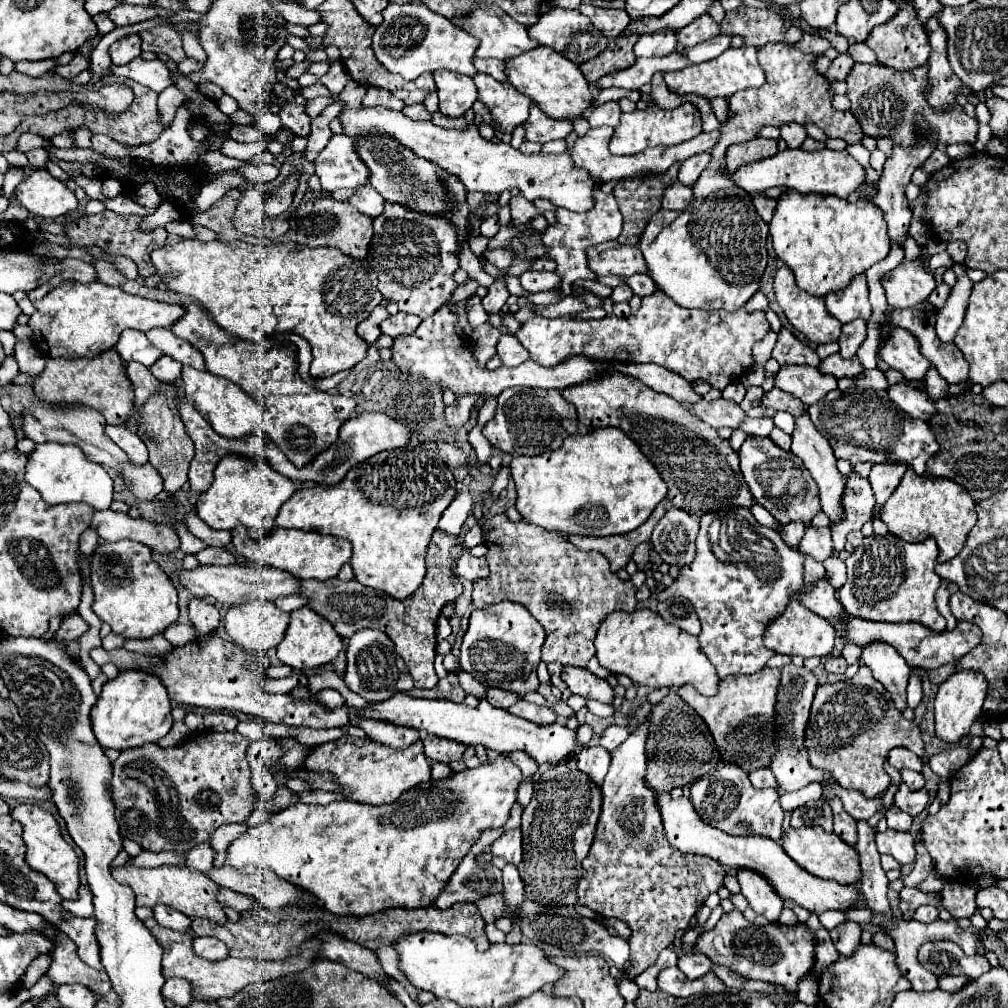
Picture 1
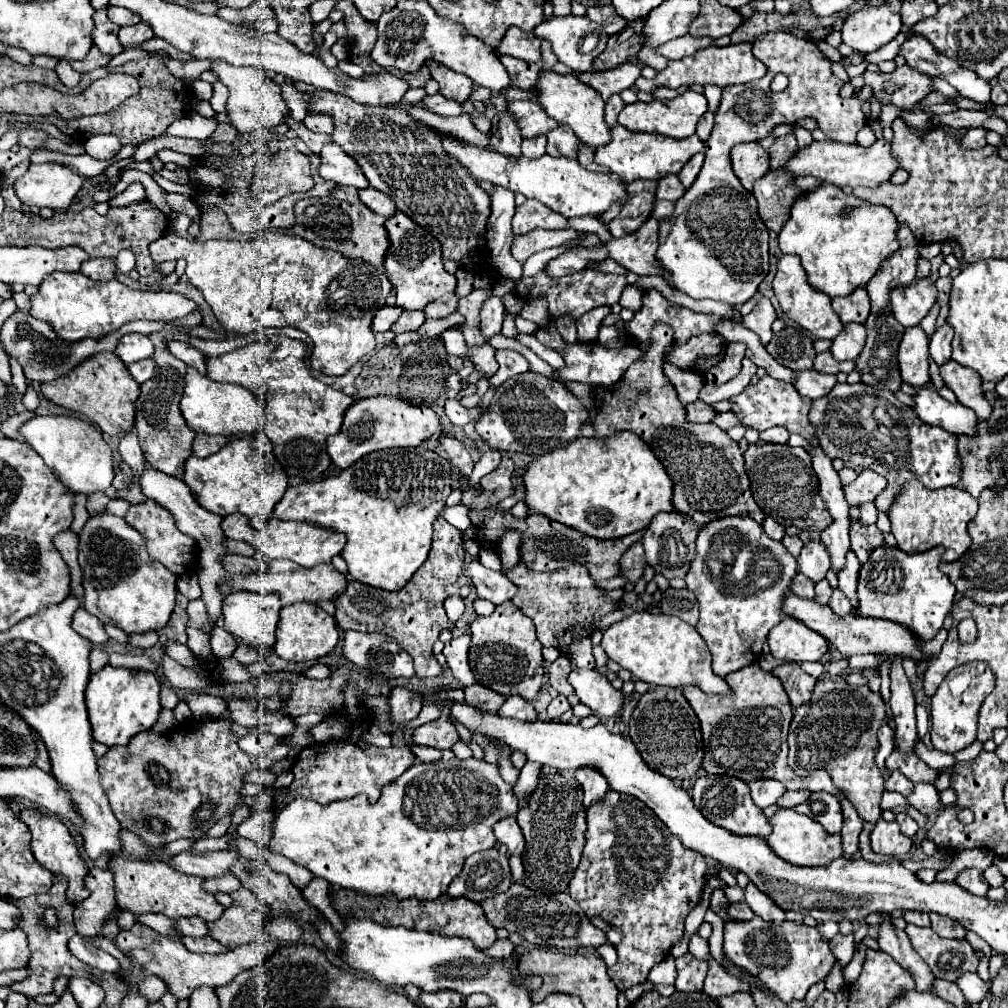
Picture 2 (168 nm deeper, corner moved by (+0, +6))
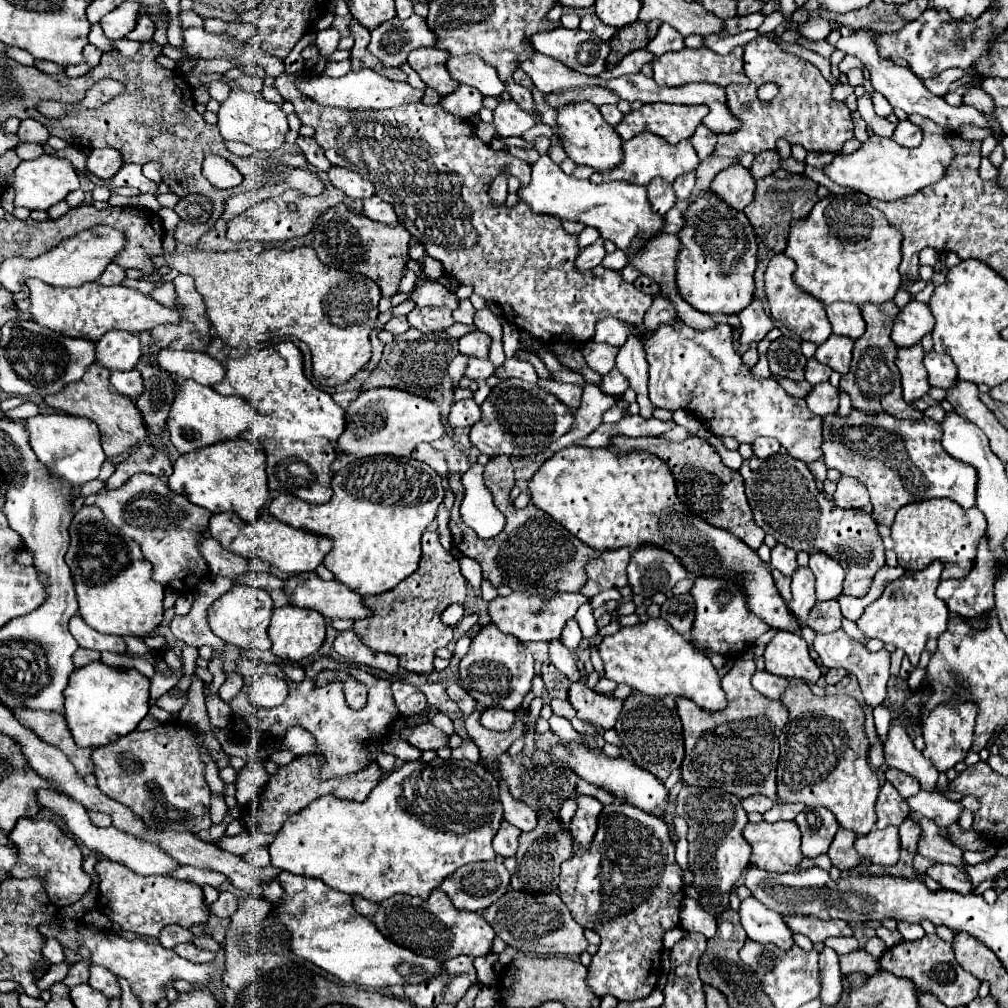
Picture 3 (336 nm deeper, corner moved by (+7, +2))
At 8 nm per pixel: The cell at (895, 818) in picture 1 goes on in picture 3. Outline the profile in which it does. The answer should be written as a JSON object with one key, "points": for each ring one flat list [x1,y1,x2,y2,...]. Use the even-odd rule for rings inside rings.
{"points":[[905,820,901,826,899,826,899,838,901,838,901,848,909,850,909,852,915,852,917,850,917,840,921,836,921,830,919,826,913,822,913,820]]}

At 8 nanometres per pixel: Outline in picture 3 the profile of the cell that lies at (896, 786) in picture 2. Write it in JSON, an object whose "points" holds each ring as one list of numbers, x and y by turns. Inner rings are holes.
{"points":[[885,782,877,796,875,812,877,812,877,828,899,826,907,818,909,806,905,798,899,798,899,792,895,790,895,786,891,786,891,782]]}

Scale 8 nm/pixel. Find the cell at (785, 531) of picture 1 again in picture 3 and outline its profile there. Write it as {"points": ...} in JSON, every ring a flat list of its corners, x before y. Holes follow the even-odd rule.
{"points":[[777,544,773,550,771,550,771,568,783,572,785,576,791,576,793,570,797,568,797,560,795,560,797,552,783,546,783,544]]}

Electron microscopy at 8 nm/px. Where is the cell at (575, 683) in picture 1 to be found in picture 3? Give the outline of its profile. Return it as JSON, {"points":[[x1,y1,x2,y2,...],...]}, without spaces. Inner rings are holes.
{"points":[[579,680,571,682,569,686,569,702,577,710,579,720,589,720,603,730,615,726,615,720,623,708,623,702,619,698,599,694]]}

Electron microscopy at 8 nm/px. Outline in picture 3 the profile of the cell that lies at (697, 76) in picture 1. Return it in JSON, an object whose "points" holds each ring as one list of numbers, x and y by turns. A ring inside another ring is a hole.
{"points":[[737,46,729,56,719,56,709,48,685,48,679,52,667,52,653,60,653,80,659,86,683,86,689,82,711,82,717,86,729,86,729,84,747,84,749,78,743,72,743,48]]}

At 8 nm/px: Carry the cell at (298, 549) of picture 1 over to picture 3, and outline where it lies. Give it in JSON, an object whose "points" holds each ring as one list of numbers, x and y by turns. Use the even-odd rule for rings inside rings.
{"points":[[265,510,259,514,259,518,253,524,243,522,243,518,239,518,233,512,213,514,209,518,209,532,229,552,235,552,235,554,245,556,245,558,261,558,261,560,269,562,269,564,279,568,281,572,287,572,287,574,299,574,299,572,315,570,323,562,323,558,329,554,329,550,333,548,333,542,329,538,307,532,307,530,297,530,293,526,287,526,287,524,279,522,277,518,273,518]]}

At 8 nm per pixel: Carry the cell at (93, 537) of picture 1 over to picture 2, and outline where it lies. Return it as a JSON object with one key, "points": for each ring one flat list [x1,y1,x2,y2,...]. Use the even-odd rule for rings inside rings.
{"points":[[96,492,96,494,90,494,88,496,88,502,86,502,86,510,88,510,88,514,90,516,94,516,94,514,102,514,102,512,106,512,106,504,108,504,108,496,106,496,106,492]]}

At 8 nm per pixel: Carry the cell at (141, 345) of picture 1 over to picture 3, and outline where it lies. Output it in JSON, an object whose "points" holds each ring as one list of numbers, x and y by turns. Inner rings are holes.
{"points":[[111,330,97,342,97,362,107,370,131,370,141,356,139,338,129,332]]}

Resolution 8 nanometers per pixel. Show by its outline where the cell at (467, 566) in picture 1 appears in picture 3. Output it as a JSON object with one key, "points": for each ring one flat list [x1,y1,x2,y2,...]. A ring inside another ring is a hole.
{"points":[[513,592,511,596,497,596,495,600,491,600,489,616,503,632,517,636,521,642,539,642,539,640,549,642,549,640,555,640,561,636,565,622,575,616,575,612,579,610,581,604,587,604,587,602,591,602,591,598,587,598,581,592,575,592,575,594,563,592,551,600,541,600,539,596]]}

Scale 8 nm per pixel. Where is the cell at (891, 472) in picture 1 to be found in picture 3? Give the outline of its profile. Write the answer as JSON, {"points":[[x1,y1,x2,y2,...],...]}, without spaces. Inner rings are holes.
{"points":[[841,476,837,482,837,490,833,494,833,502,839,508,863,508,869,504,869,494,867,488,851,476]]}

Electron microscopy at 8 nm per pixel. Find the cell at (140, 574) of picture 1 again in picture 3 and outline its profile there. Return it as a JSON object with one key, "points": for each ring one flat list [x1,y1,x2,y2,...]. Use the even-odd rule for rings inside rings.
{"points":[[83,506,71,526,71,544,65,556,75,582,81,618,103,634,117,636,149,636,163,620,163,592,165,588,151,578,151,564,133,554,141,554,135,540,125,538,109,524,97,506]]}

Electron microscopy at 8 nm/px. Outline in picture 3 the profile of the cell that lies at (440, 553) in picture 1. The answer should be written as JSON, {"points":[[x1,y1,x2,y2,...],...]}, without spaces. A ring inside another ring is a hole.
{"points":[[427,528,423,532,423,556,421,556,421,564,415,570,415,574,411,574,411,578,405,578,403,582,399,582,399,586,395,586,389,592,383,592,379,596,367,596,363,598,363,604,369,608,369,616,365,620,355,620,353,624,353,632,371,648,377,652,387,652,387,654,395,654,399,658,401,668,405,668,407,672,415,672,415,674,431,674,433,668,433,654,437,648,447,646,453,640,453,628,445,626,439,616,441,610,445,610,449,604,453,602,465,602,467,596,467,580,463,578,461,570,459,570,459,562,455,560,455,556,445,550,439,542,439,534,433,528]]}

